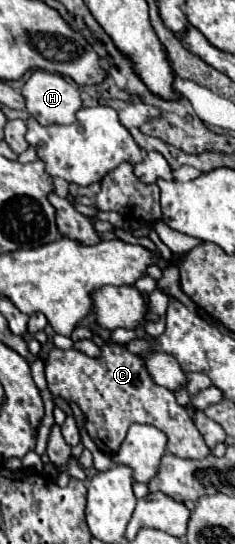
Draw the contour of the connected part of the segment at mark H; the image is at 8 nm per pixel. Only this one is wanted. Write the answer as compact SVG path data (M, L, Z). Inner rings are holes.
M34 71L22 87L26 111L42 125L70 125L82 107L80 91L62 75Z

